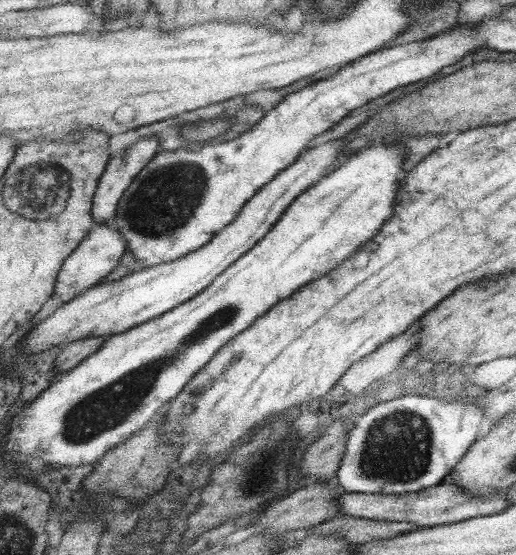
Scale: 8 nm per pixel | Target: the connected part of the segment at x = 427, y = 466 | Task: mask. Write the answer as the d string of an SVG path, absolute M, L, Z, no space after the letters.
M443 391L433 396L401 395L399 398L378 402L366 407L363 414L355 416L348 431L341 466L336 478L337 484L352 493L390 495L417 492L438 485L452 468L466 454L467 448L491 427L485 421L482 407L473 400L458 402L443 400Z

